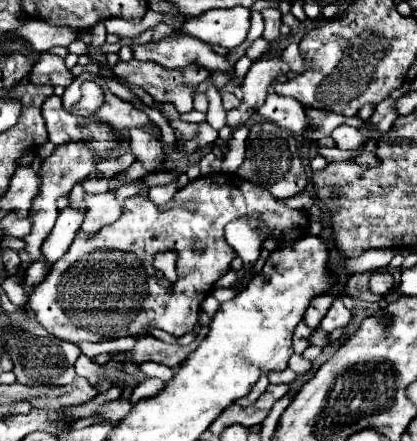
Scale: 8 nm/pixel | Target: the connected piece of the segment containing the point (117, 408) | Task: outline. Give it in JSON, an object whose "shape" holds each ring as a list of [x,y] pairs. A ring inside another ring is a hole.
{"shape":[[[112,401],[102,411],[102,419],[104,421],[118,421],[118,419],[124,419],[128,413],[130,413],[130,403],[128,401]]]}

